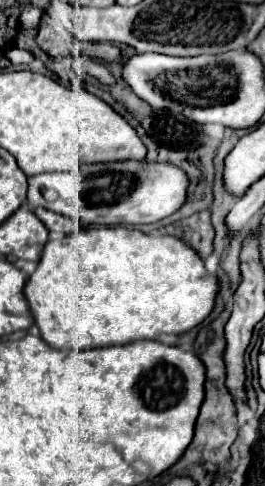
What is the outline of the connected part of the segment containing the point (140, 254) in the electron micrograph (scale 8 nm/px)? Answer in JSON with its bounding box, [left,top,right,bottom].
[26,227,220,349]

